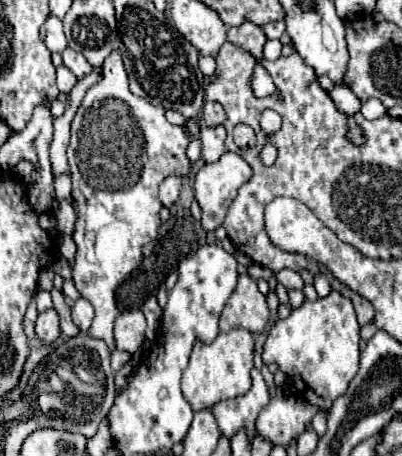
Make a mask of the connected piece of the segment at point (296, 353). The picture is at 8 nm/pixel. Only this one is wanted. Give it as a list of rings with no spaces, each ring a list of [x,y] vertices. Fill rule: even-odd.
[[[332,291],[324,299],[306,301],[302,307],[292,309],[288,319],[280,319],[266,339],[262,359],[266,363],[276,361],[280,371],[290,375],[290,389],[296,397],[328,411],[332,401],[348,389],[348,383],[356,375],[360,359],[358,331],[360,325],[352,303]]]

